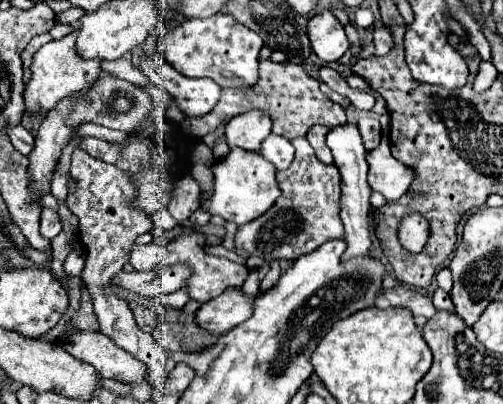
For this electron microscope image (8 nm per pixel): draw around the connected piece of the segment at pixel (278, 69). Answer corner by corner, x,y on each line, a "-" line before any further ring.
262,58
260,60
260,80
254,86
222,90
218,108
214,108
210,116
200,116
198,120
186,120
186,128
190,128
190,134
194,138
202,138
214,132
224,120
230,120
238,114
248,112
248,108
266,112
272,118
272,132
288,140
306,136
306,132
314,124
322,124
326,128
336,128
336,126
346,124
346,112
320,92
318,78
312,78
310,74
306,74
298,64
278,64
268,58

